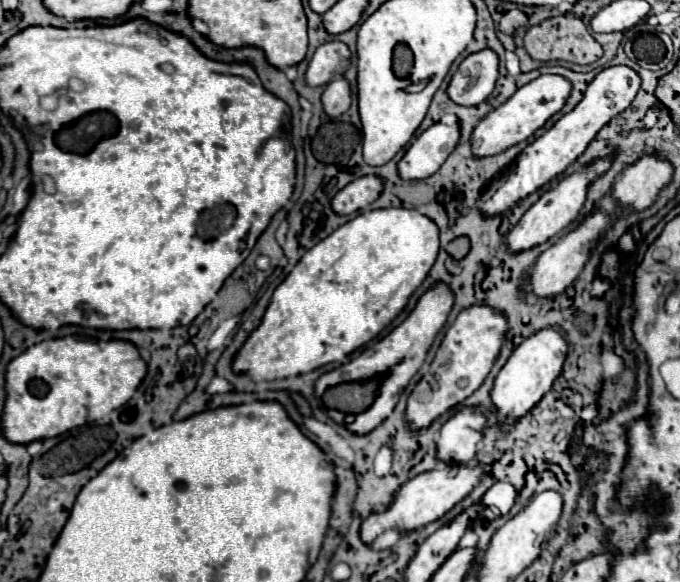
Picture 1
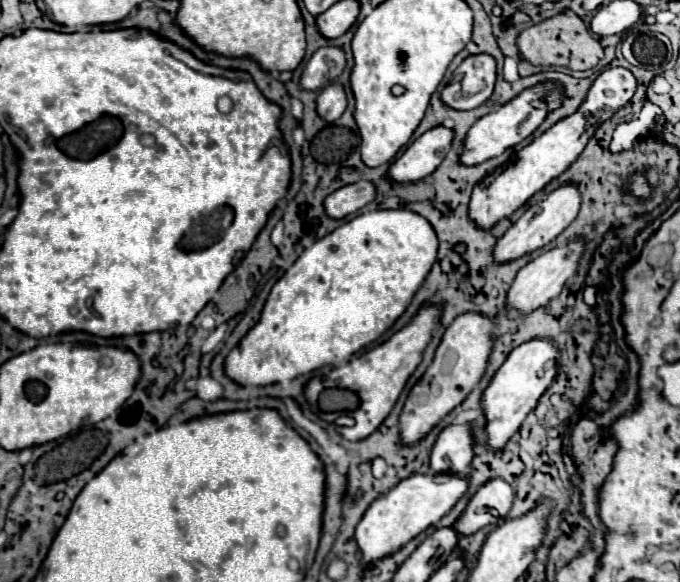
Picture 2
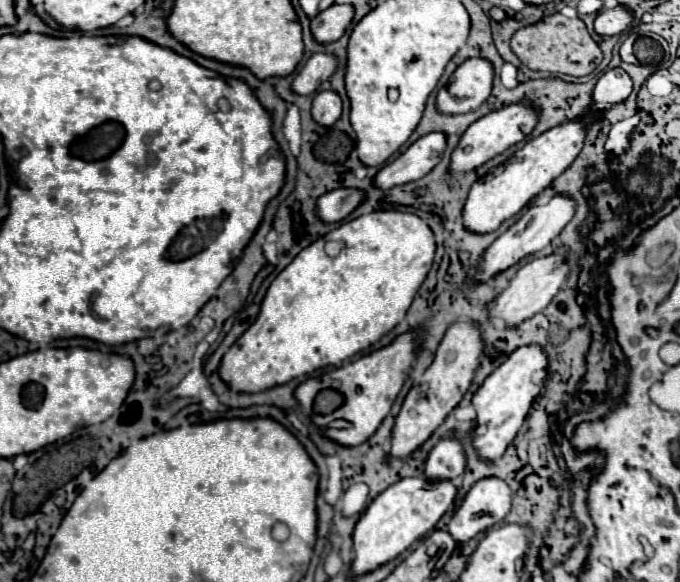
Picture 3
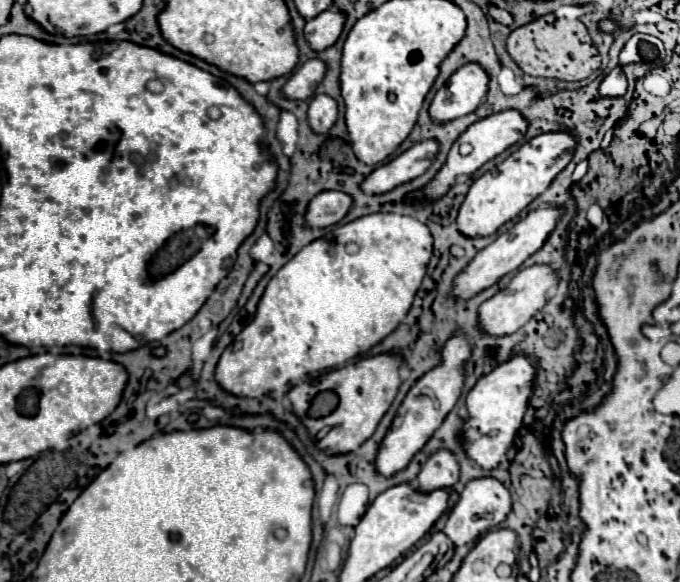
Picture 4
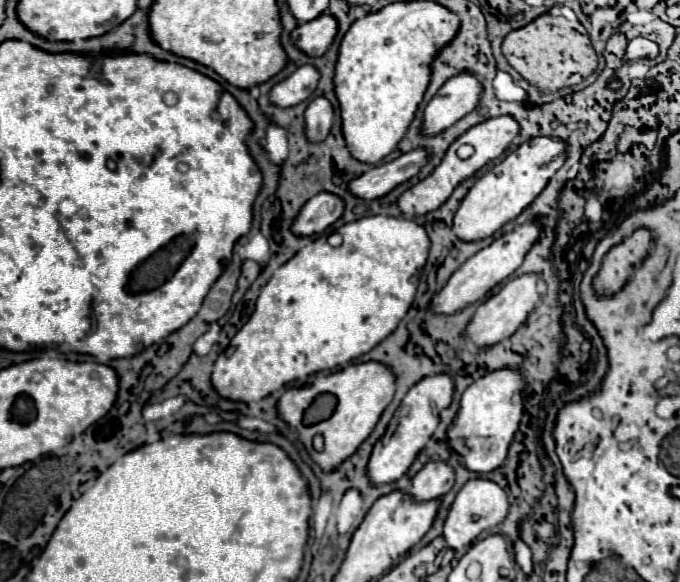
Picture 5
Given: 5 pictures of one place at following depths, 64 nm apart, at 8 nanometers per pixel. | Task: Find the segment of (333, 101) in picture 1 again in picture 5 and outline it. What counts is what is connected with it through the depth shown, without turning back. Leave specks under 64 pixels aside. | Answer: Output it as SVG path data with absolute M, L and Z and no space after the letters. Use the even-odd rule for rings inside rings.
M318 96L308 104L306 114L308 114L308 138L324 140L332 128L332 118L334 118L332 104L324 96Z

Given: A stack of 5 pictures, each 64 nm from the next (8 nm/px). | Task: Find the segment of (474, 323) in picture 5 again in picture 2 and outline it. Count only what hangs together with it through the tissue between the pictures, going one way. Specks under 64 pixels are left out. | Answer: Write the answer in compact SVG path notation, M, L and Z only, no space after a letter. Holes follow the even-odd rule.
M574 238L570 240L566 246L562 248L552 248L548 252L542 252L538 258L530 260L516 276L510 292L508 292L508 306L514 308L516 312L524 314L524 312L532 312L544 304L548 304L552 298L556 298L560 294L560 290L566 286L566 282L570 278L576 276L578 270L578 262L584 254L584 238Z

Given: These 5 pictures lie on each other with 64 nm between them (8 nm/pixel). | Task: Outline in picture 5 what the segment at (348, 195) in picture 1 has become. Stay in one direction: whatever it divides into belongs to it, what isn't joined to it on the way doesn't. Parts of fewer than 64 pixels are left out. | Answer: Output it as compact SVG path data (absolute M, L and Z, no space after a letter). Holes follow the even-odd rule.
M320 192L304 208L296 218L296 234L298 236L312 236L324 232L344 214L344 200L330 192Z

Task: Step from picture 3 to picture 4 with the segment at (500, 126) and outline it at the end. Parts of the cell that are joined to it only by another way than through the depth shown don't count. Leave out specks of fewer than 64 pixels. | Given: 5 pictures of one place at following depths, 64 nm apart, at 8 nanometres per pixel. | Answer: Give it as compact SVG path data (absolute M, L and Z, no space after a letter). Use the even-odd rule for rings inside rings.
M502 110L502 112L490 114L490 116L474 122L474 124L464 132L464 136L460 136L460 138L454 142L454 146L452 146L452 150L450 150L450 154L448 154L446 164L440 168L440 172L436 174L436 178L432 180L432 184L428 184L428 188L424 188L424 190L420 190L420 192L414 192L412 196L408 196L408 200L412 200L412 198L436 200L436 196L442 196L444 192L448 192L448 188L454 184L454 176L458 176L458 174L474 174L482 164L486 164L488 160L496 158L496 156L502 154L506 148L510 148L512 144L516 144L518 140L522 140L526 132L528 132L528 120L526 120L518 110ZM464 142L472 144L472 148L474 148L468 156L462 156L462 154L458 152L460 144L464 144Z

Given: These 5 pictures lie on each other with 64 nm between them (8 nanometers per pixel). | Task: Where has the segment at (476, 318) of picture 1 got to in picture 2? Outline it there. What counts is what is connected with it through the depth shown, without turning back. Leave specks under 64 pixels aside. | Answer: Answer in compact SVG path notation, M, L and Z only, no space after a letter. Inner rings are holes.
M480 312L460 314L446 328L442 342L436 350L436 356L426 370L426 376L408 394L404 410L400 414L404 444L416 444L416 440L422 440L482 380L486 366L488 366L488 360L490 360L490 354L494 350L494 340L492 340L494 330L496 330L496 320L488 318Z

